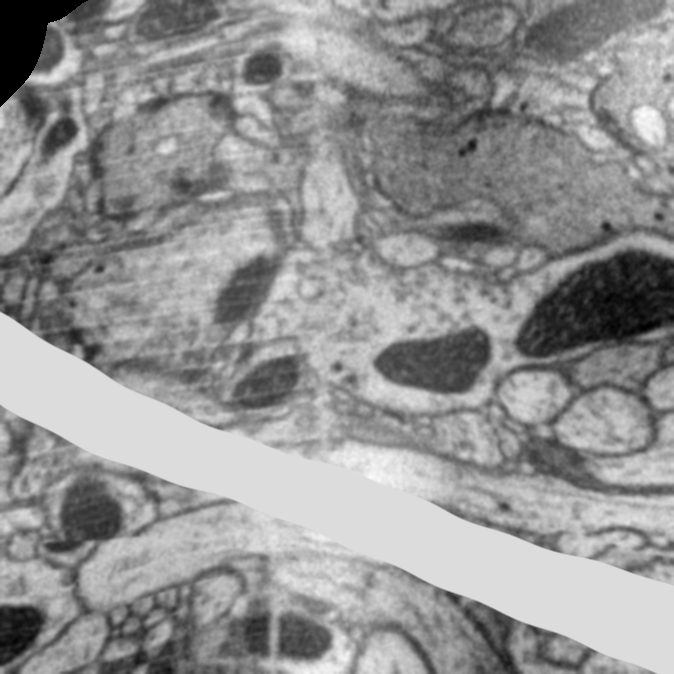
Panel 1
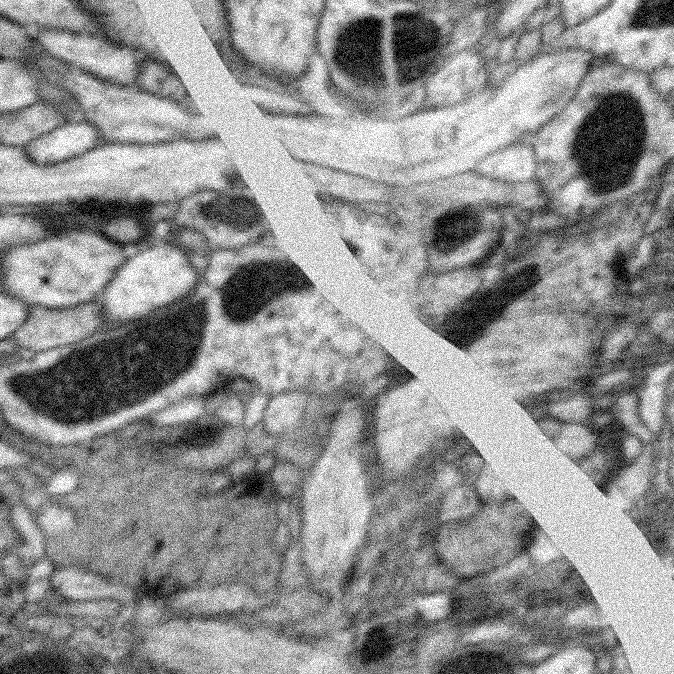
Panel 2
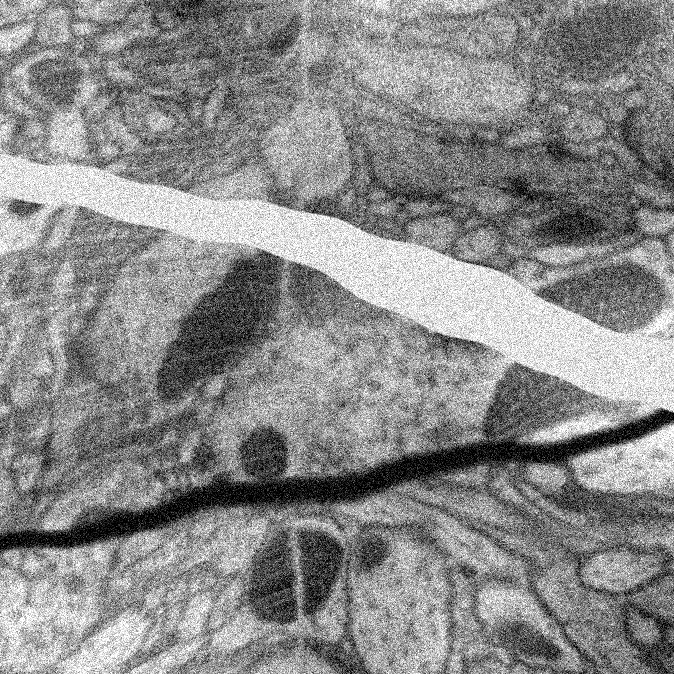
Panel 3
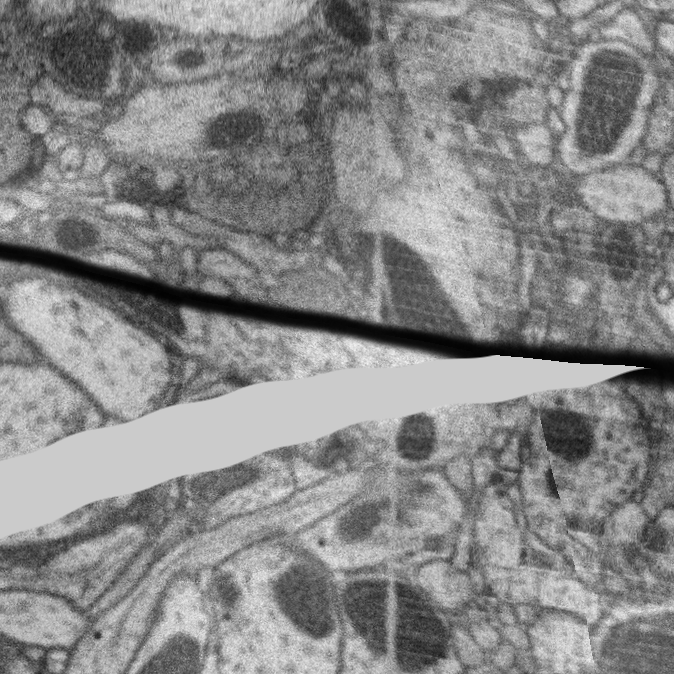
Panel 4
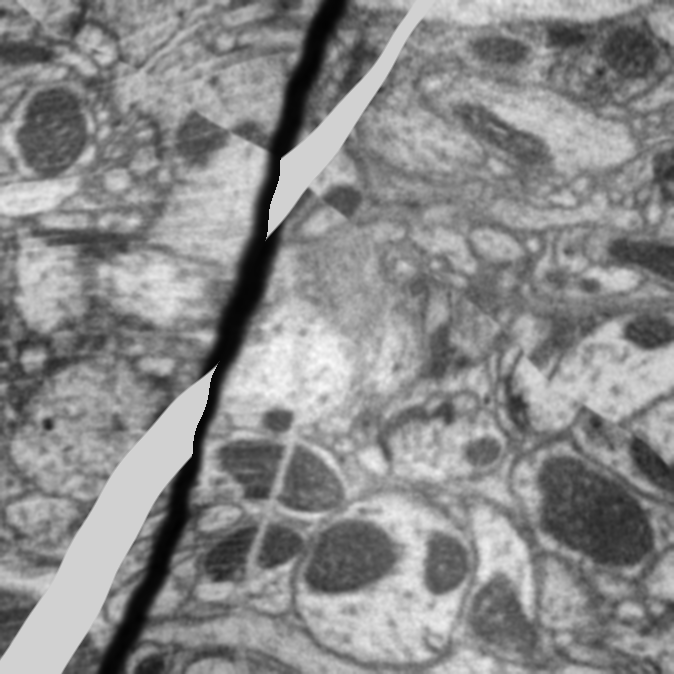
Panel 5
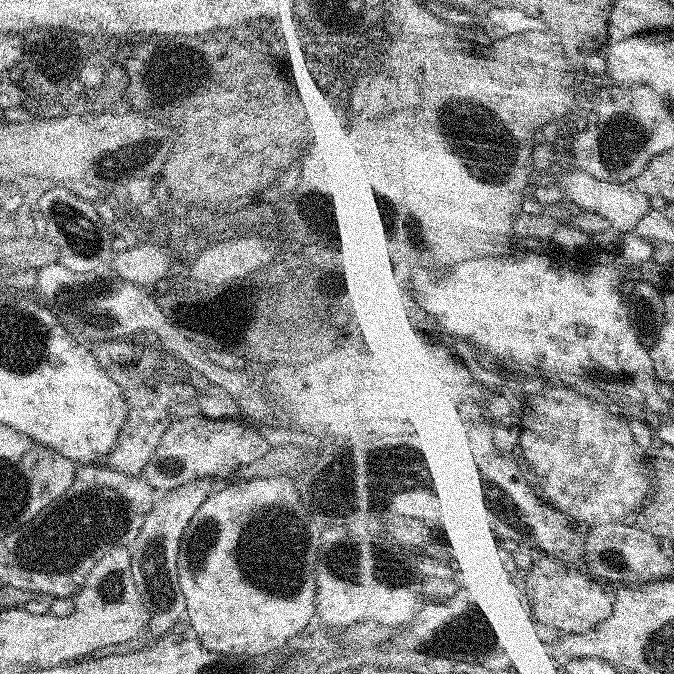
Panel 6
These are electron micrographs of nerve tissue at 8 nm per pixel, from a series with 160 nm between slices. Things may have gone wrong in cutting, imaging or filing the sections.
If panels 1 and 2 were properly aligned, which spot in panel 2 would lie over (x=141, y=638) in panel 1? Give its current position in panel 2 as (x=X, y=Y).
(x=530, y=13)

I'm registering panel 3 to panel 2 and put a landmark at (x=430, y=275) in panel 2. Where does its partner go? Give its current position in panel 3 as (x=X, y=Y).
(x=271, y=395)

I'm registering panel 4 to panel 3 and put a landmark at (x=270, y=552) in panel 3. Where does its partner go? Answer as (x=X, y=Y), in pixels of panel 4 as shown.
(x=418, y=611)

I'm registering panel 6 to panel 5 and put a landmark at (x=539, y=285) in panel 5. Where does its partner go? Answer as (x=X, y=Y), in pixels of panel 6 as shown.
(x=125, y=293)

